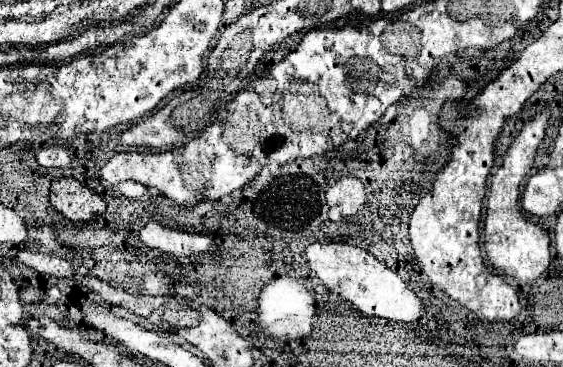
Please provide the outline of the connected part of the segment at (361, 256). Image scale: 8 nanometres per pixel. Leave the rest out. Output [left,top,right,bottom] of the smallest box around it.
[306,242,424,324]

